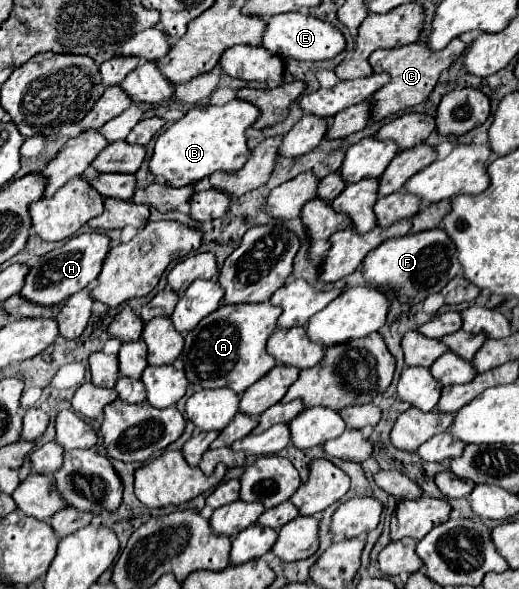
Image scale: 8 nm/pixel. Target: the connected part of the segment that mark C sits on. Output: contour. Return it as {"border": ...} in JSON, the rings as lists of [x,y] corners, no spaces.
{"border":[[[453,38],[449,42],[449,46],[445,46],[443,50],[431,50],[429,44],[423,44],[423,42],[413,42],[413,44],[389,48],[389,50],[375,50],[369,60],[373,70],[389,72],[391,80],[381,90],[377,90],[377,94],[373,94],[373,98],[375,98],[373,100],[373,120],[383,120],[391,114],[397,114],[415,104],[421,104],[433,90],[439,74],[443,70],[447,70],[457,58],[461,58],[465,54],[465,50],[467,50],[467,44],[461,38]]]}

